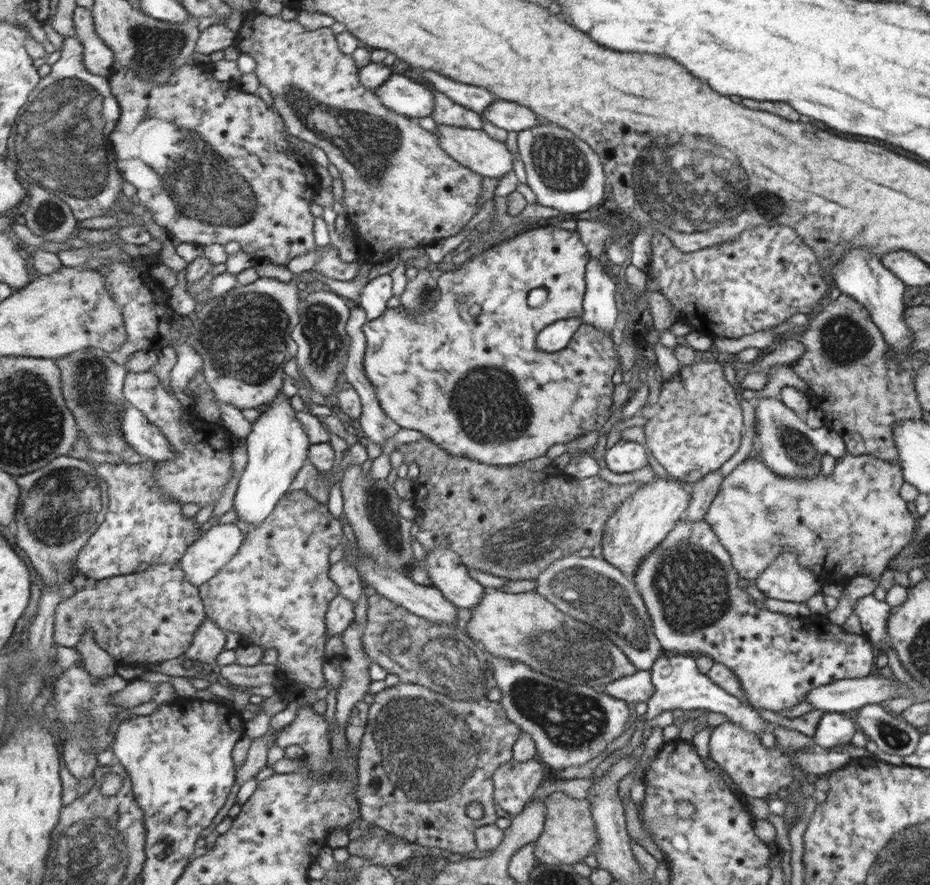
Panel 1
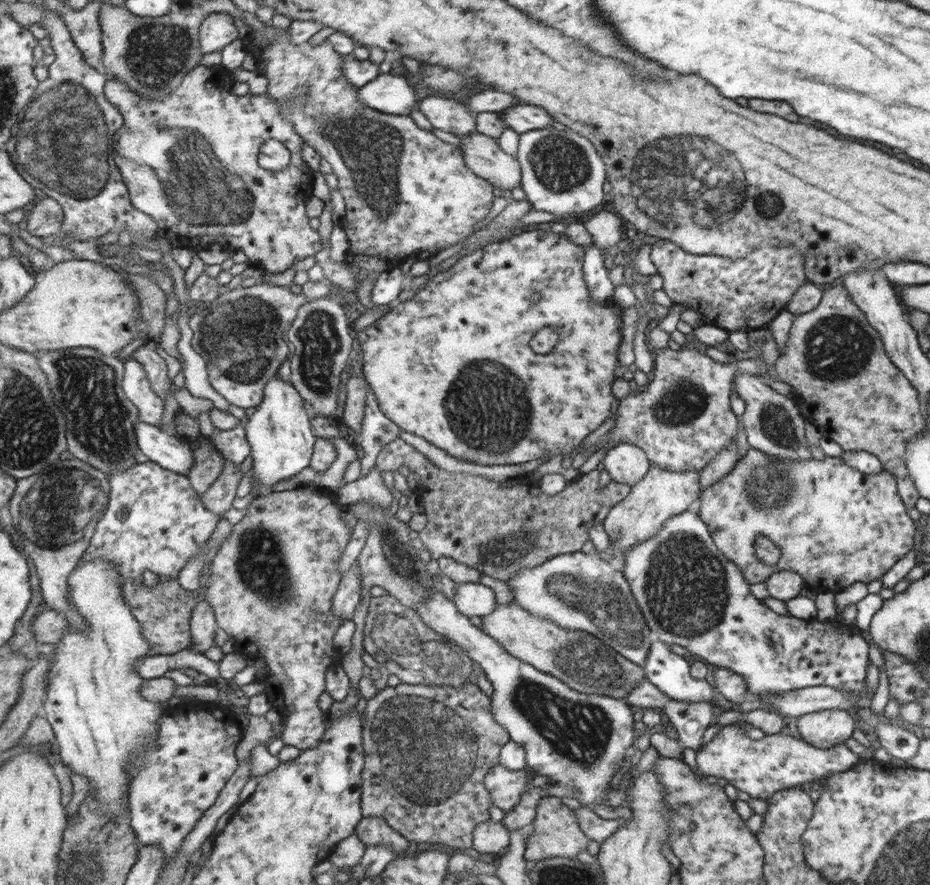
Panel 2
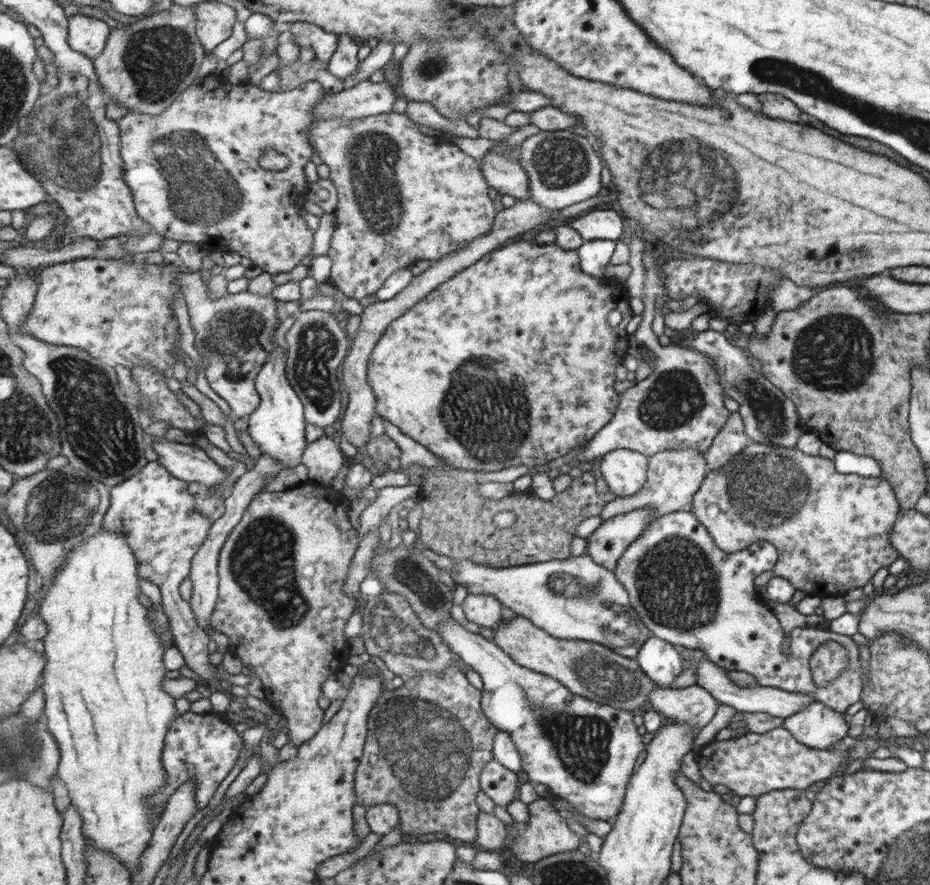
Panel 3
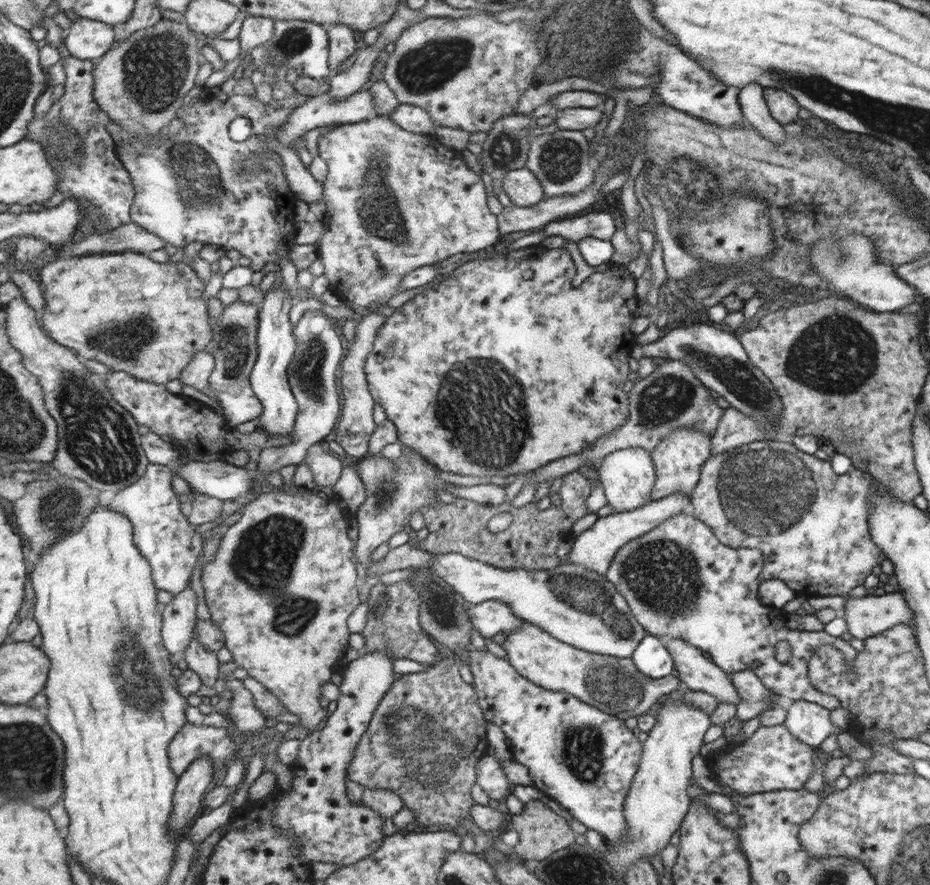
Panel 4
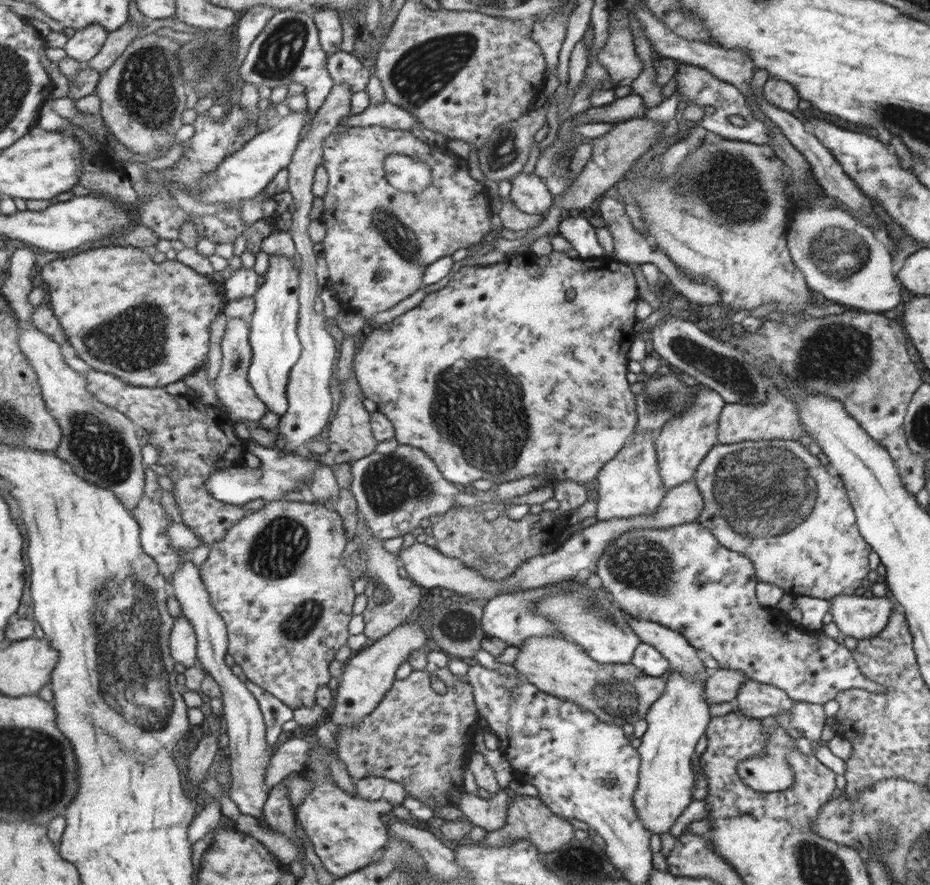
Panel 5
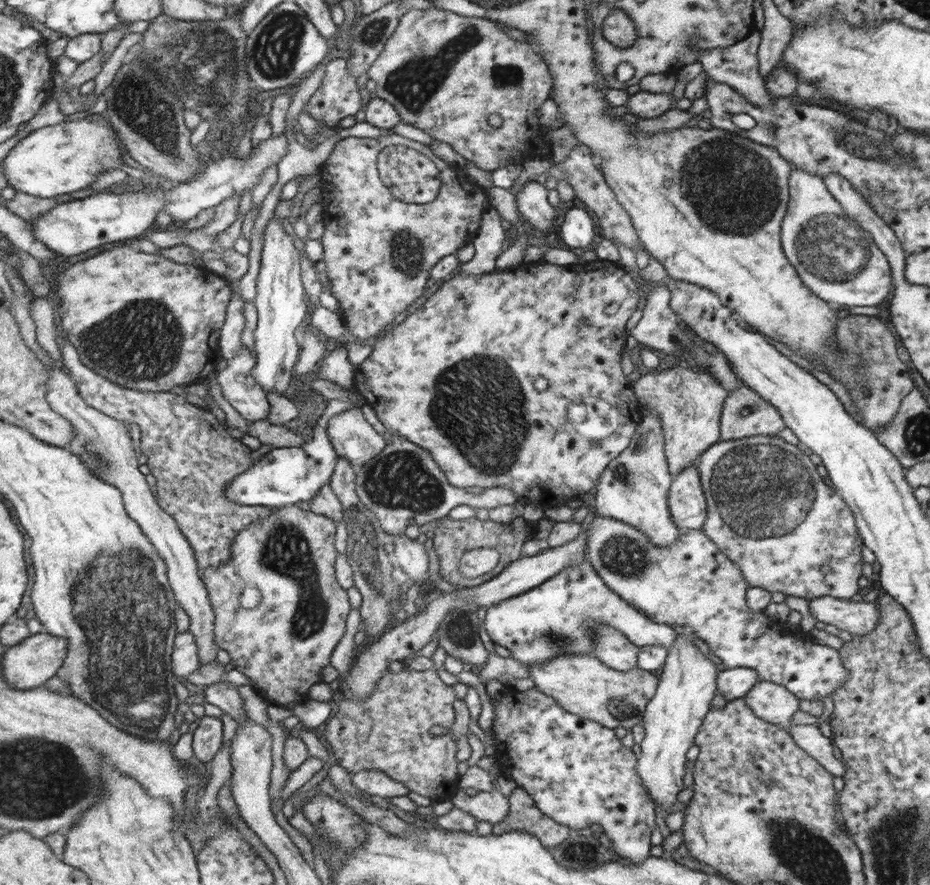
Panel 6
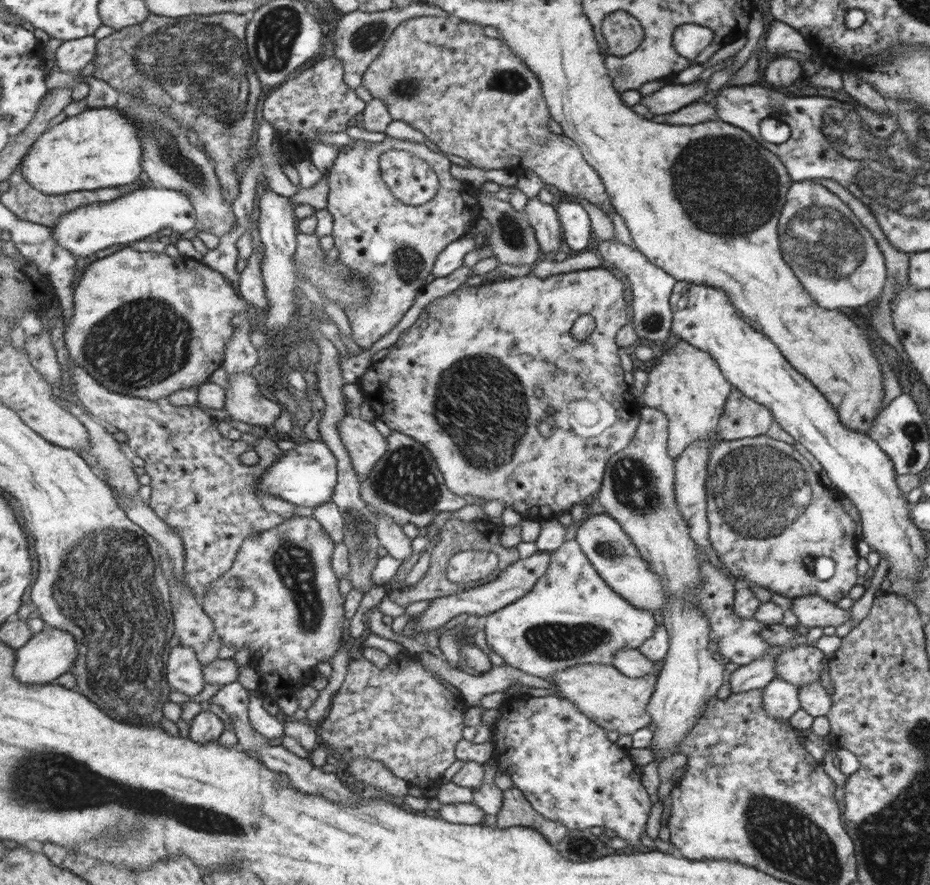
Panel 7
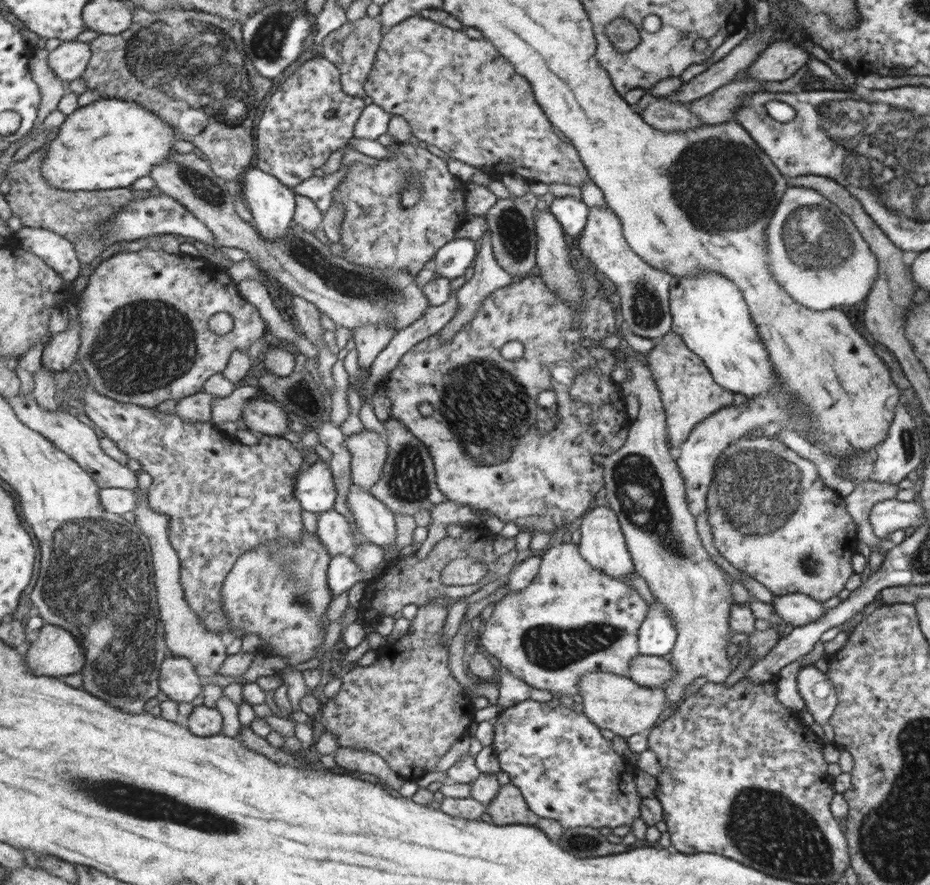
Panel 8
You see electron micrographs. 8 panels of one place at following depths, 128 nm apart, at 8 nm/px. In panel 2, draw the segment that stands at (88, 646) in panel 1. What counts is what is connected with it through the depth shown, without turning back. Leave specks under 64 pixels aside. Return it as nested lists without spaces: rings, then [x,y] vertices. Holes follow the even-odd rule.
[[[79,459],[53,461],[53,464],[37,472],[33,476],[18,479],[18,487],[8,504],[8,510],[15,520],[15,528],[23,534],[23,548],[25,552],[33,558],[36,564],[36,572],[39,578],[42,596],[46,604],[46,609],[55,609],[63,613],[68,622],[79,630],[86,631],[88,622],[86,618],[74,608],[74,602],[70,600],[70,574],[80,563],[83,555],[90,547],[90,542],[96,533],[99,521],[107,513],[112,489],[109,484],[110,478],[107,474],[101,472],[98,468],[91,466]]]

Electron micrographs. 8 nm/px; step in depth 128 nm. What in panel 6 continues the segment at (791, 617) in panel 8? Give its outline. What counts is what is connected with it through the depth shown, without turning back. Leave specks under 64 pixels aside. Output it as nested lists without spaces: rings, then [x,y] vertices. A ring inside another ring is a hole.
[[[822,596],[808,601],[810,615],[823,624],[832,624],[839,630],[853,635],[864,635],[874,629],[878,622],[878,605]]]

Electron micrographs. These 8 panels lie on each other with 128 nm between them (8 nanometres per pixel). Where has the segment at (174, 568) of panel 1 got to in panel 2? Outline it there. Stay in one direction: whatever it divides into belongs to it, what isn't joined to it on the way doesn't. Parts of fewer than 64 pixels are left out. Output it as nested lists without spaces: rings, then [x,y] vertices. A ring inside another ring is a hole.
[[[157,576],[157,583],[154,587],[145,587],[140,577],[141,583],[137,585],[135,579],[122,577],[122,583],[124,584],[124,595],[128,605],[132,608],[134,615],[138,618],[138,621],[142,624],[142,631],[147,637],[147,640],[151,643],[152,649],[151,655],[172,655],[177,654],[183,649],[189,649],[192,642],[192,626],[190,625],[192,612],[198,603],[198,594],[196,591],[187,590],[180,585],[178,579],[175,578],[160,578]],[[45,609],[34,618],[34,638],[48,646],[61,643],[70,628],[67,617],[55,609]]]

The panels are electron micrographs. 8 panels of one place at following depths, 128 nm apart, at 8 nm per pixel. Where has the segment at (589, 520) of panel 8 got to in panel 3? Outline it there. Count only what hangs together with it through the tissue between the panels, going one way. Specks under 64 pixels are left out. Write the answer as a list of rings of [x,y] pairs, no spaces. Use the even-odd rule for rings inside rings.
[[[671,512],[670,514],[663,515],[655,518],[651,523],[642,531],[639,538],[635,539],[625,551],[622,552],[621,558],[617,562],[617,566],[612,570],[614,575],[617,577],[619,584],[623,585],[626,592],[629,594],[630,604],[633,605],[635,612],[642,619],[642,623],[646,625],[648,629],[652,632],[653,637],[660,638],[661,640],[667,641],[669,644],[674,645],[677,649],[681,647],[690,648],[691,650],[701,650],[704,652],[704,658],[709,659],[713,664],[716,664],[719,668],[725,669],[726,671],[743,671],[754,676],[757,685],[762,687],[771,687],[785,692],[798,692],[799,694],[808,694],[812,696],[815,701],[835,710],[837,713],[843,714],[845,710],[856,703],[859,700],[859,692],[862,692],[862,680],[859,680],[859,662],[857,662],[857,646],[850,636],[845,636],[843,634],[835,634],[834,632],[829,632],[825,630],[813,630],[813,628],[793,628],[789,631],[789,655],[785,658],[785,655],[781,656],[781,640],[783,640],[783,629],[782,625],[777,622],[778,617],[771,614],[772,610],[769,610],[767,606],[759,604],[757,602],[757,596],[755,596],[755,586],[753,586],[753,578],[756,578],[758,574],[769,570],[774,562],[777,560],[776,548],[765,540],[758,540],[751,543],[748,548],[742,551],[735,551],[732,553],[723,552],[720,549],[715,540],[707,532],[707,528],[697,519],[697,517],[691,512]],[[825,642],[836,642],[842,644],[846,651],[848,652],[848,668],[840,674],[836,680],[834,680],[829,686],[815,686],[812,681],[810,670],[809,670],[809,657],[813,654],[813,651],[817,650],[821,644]]]

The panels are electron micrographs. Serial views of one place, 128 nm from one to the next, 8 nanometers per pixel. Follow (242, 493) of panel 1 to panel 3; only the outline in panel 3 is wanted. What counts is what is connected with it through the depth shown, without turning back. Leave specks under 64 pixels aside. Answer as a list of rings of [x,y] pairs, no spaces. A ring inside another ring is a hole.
[[[275,344],[267,364],[263,366],[263,370],[256,380],[256,388],[262,402],[258,410],[249,416],[247,430],[255,442],[261,446],[265,455],[276,458],[284,464],[285,468],[295,468],[303,462],[302,456],[308,445],[305,440],[306,408],[299,398],[298,392],[294,389],[294,385],[290,383],[290,378],[287,377],[287,362],[288,355],[285,348]]]

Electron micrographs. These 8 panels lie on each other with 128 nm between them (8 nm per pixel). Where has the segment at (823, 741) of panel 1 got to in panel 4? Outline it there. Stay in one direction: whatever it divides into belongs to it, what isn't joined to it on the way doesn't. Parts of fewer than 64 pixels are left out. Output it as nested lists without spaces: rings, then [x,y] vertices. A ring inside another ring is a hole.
[[[805,700],[793,701],[786,710],[783,726],[795,740],[809,747],[819,746],[830,735],[842,732],[829,720],[829,710]]]

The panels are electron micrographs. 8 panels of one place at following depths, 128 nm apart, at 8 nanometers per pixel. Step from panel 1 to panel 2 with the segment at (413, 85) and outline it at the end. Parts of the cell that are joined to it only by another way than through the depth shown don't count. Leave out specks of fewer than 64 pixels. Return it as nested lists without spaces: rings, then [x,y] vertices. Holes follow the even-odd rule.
[[[381,73],[377,75],[371,82],[357,88],[358,101],[367,108],[372,108],[377,112],[383,112],[391,115],[407,115],[409,108],[418,106],[417,98],[413,93],[413,88],[407,85],[405,79],[401,76],[391,75],[389,73]]]

